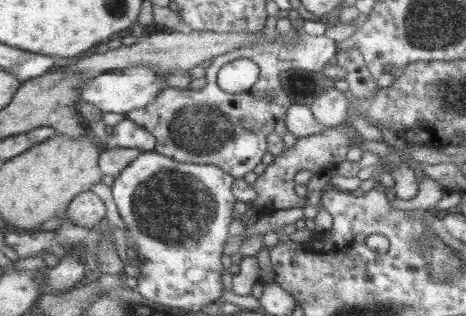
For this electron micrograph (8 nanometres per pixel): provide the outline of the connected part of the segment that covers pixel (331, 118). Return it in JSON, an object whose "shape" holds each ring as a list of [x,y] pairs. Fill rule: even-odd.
{"shape":[[[334,87],[326,88],[314,99],[308,107],[314,120],[321,126],[335,127],[347,118],[349,102],[343,92],[337,91]]]}

